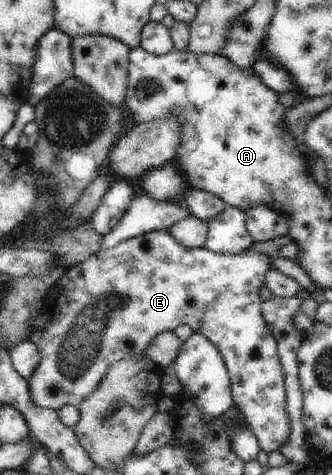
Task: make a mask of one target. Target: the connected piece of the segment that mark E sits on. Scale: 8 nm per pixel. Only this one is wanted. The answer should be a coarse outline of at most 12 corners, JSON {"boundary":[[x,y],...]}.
{"boundary":[[153,231],[67,268],[30,397],[77,407],[181,324],[260,450],[290,437],[270,256]]}

